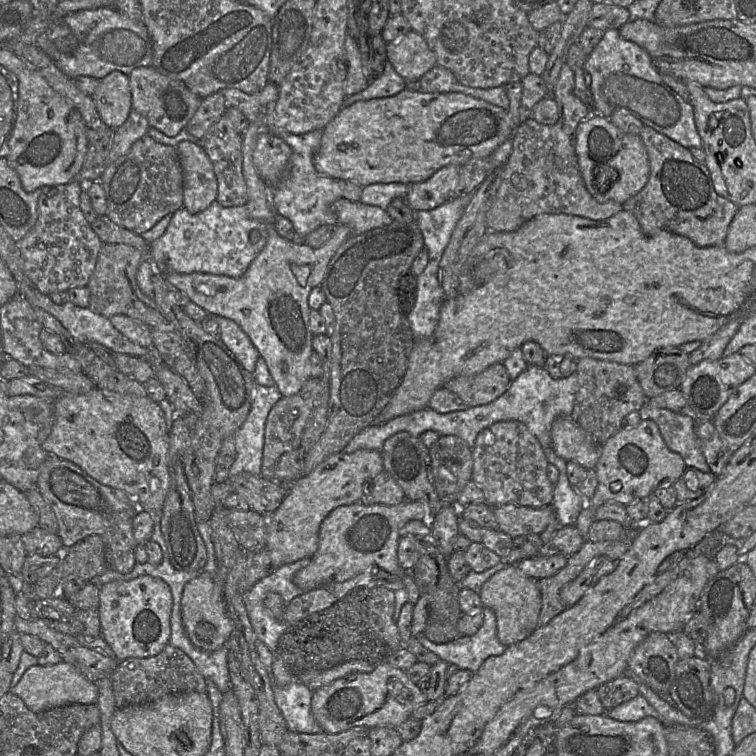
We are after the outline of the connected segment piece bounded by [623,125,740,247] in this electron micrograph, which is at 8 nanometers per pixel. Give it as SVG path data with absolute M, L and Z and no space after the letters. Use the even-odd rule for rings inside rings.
M647 125L643 126L639 136L647 149L650 175L645 187L623 204L624 209L636 217L646 235L668 231L687 237L698 247L724 245L729 226L740 207L715 191L708 168L698 162L689 149Z

